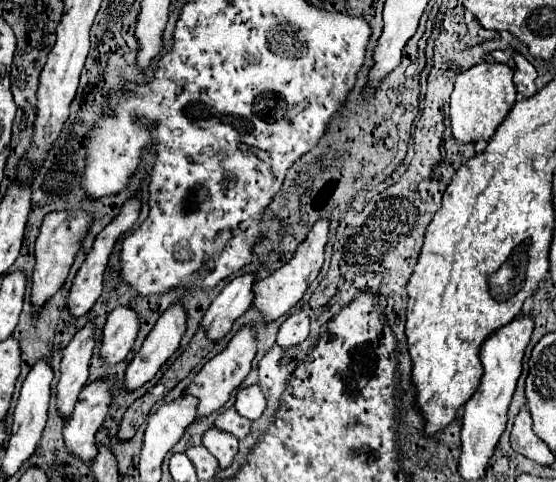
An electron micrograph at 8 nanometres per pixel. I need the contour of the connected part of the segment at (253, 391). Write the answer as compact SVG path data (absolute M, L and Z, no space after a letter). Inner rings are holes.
M251 385L251 387L245 387L237 393L237 401L235 401L235 409L239 411L239 415L243 417L249 417L251 421L259 419L261 413L265 411L265 405L267 405L267 399L261 391L259 385Z

